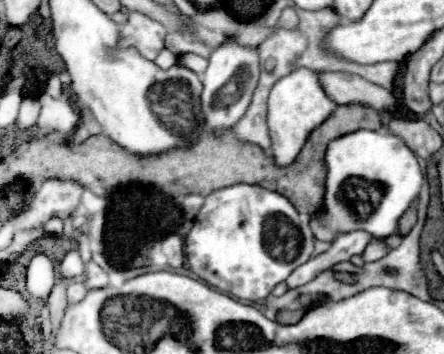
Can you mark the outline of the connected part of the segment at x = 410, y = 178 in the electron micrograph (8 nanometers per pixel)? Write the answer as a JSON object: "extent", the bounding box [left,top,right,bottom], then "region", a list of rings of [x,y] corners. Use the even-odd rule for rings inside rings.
{"extent":[316,130,422,242],"region":[[[356,130],[356,132],[344,134],[344,136],[332,140],[326,148],[324,160],[328,164],[324,204],[342,206],[340,198],[338,198],[340,188],[342,188],[342,182],[350,176],[360,176],[367,182],[378,184],[382,188],[382,198],[380,198],[380,204],[376,206],[376,212],[372,212],[372,216],[368,216],[368,220],[354,218],[352,212],[346,212],[344,208],[328,210],[328,216],[318,218],[320,220],[316,224],[316,238],[318,240],[332,242],[338,234],[346,234],[352,230],[364,230],[376,238],[388,238],[388,236],[400,234],[398,220],[410,208],[410,204],[418,198],[420,186],[422,186],[422,172],[420,172],[418,160],[414,156],[414,152],[404,144],[402,138],[388,134],[384,130],[376,130],[376,132],[374,130]],[[334,216],[340,216],[342,220],[334,220]]]}

